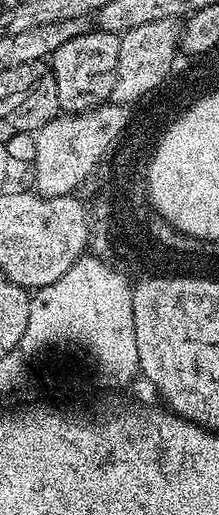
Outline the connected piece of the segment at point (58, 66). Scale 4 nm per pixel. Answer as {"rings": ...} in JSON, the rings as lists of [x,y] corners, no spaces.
{"rings":[[[89,30],[62,42],[50,57],[54,82],[58,86],[58,102],[65,113],[91,112],[112,100],[113,81],[110,77],[118,66],[120,36],[115,32]]]}

